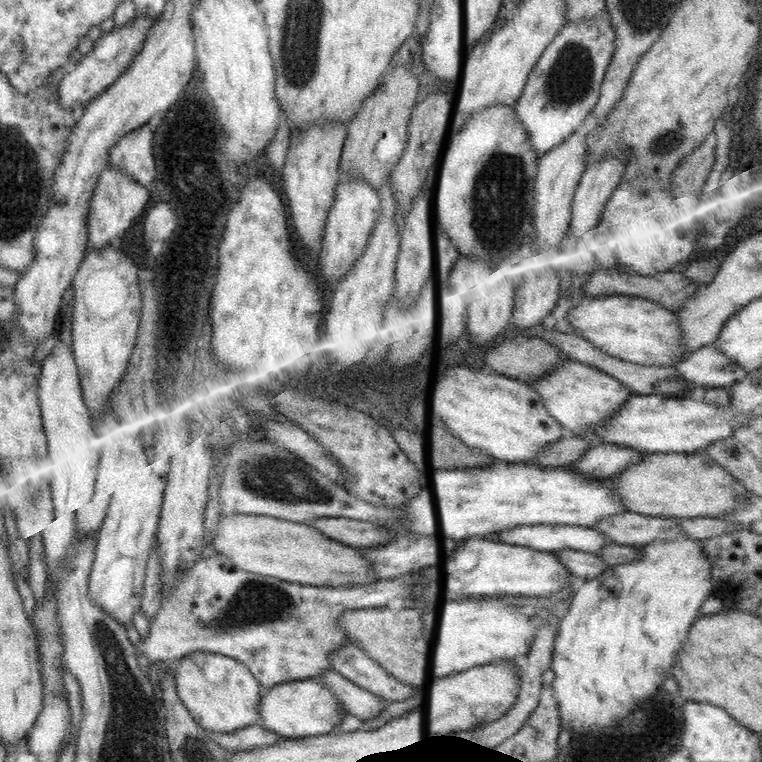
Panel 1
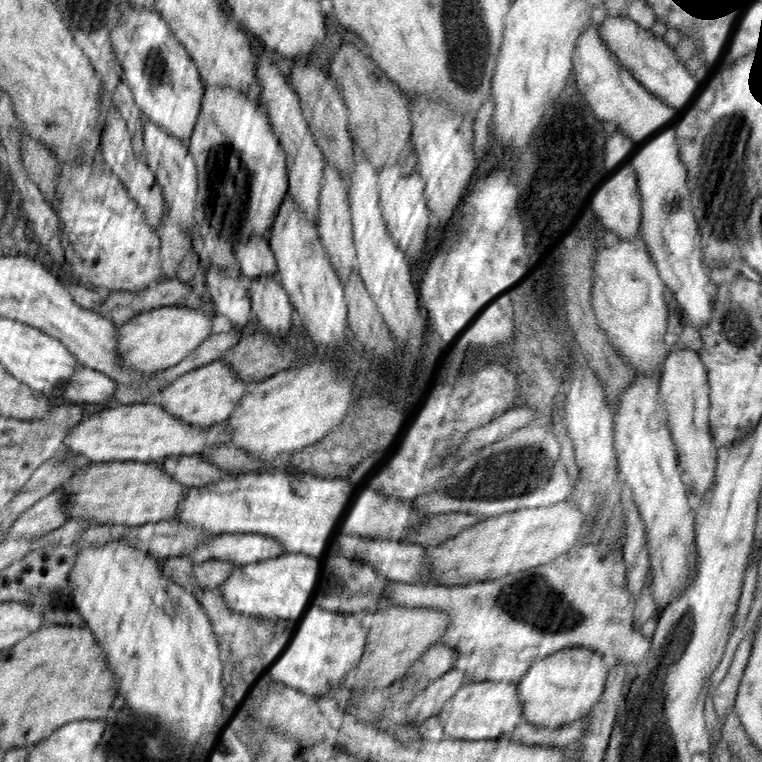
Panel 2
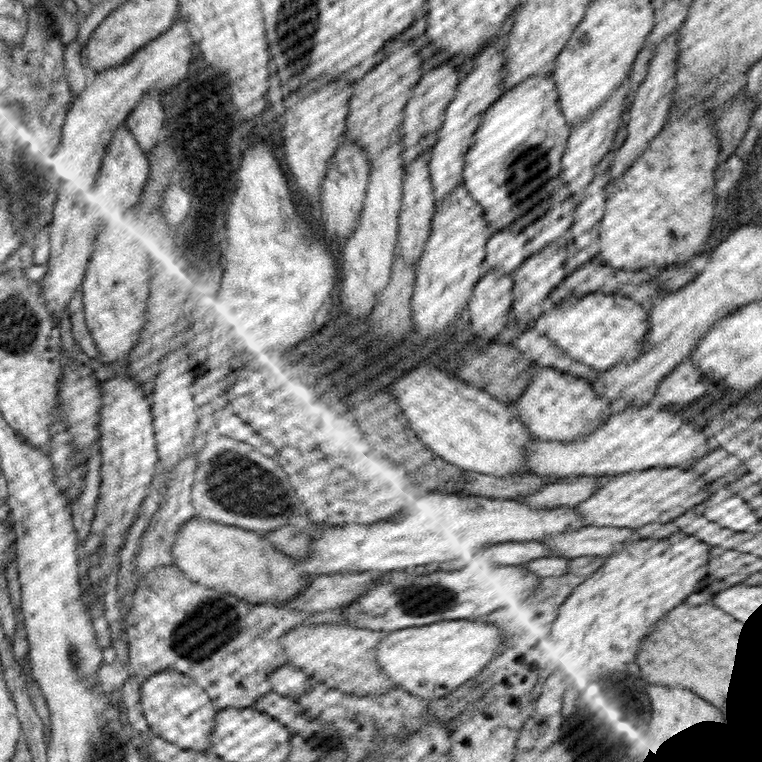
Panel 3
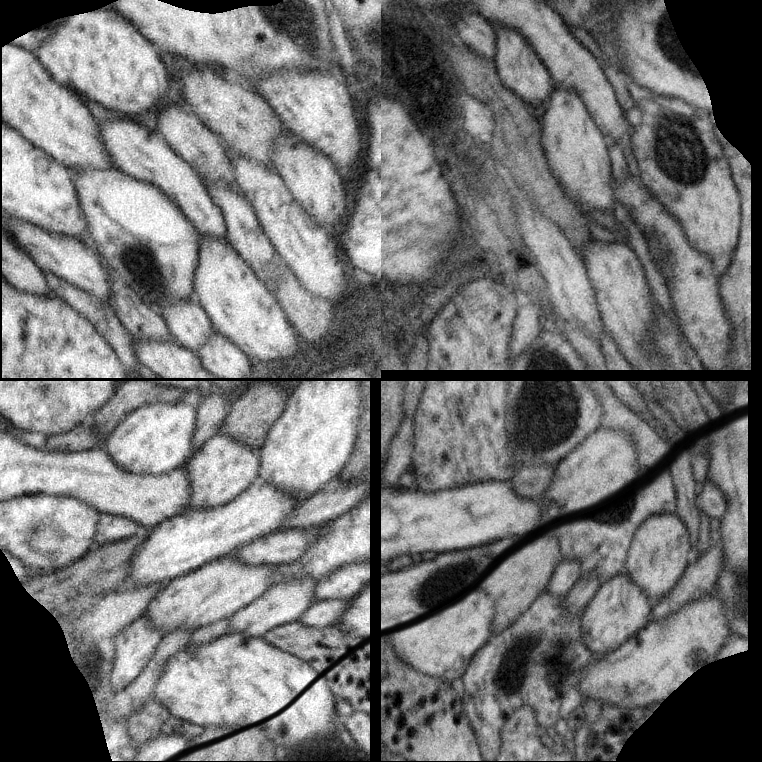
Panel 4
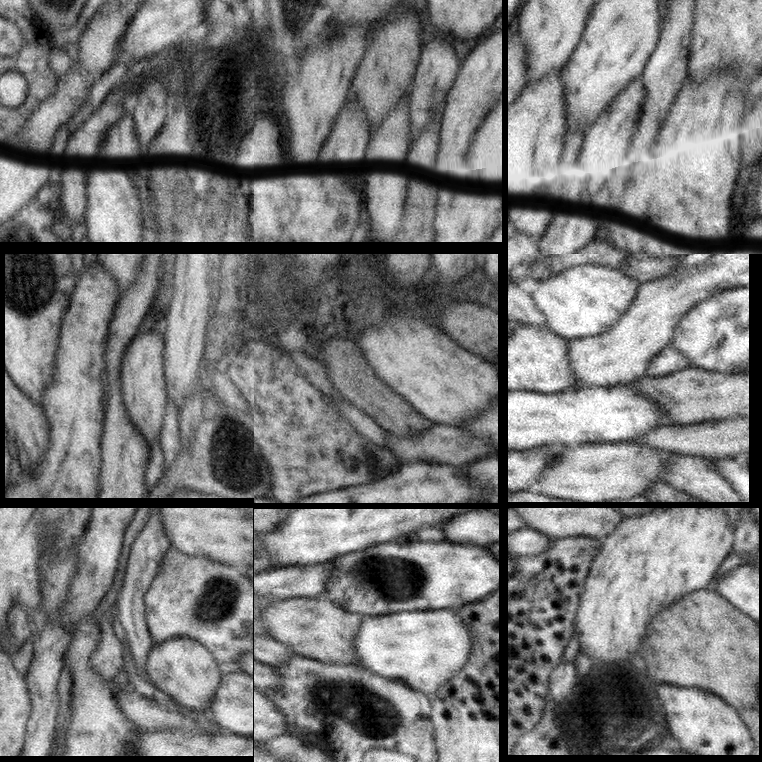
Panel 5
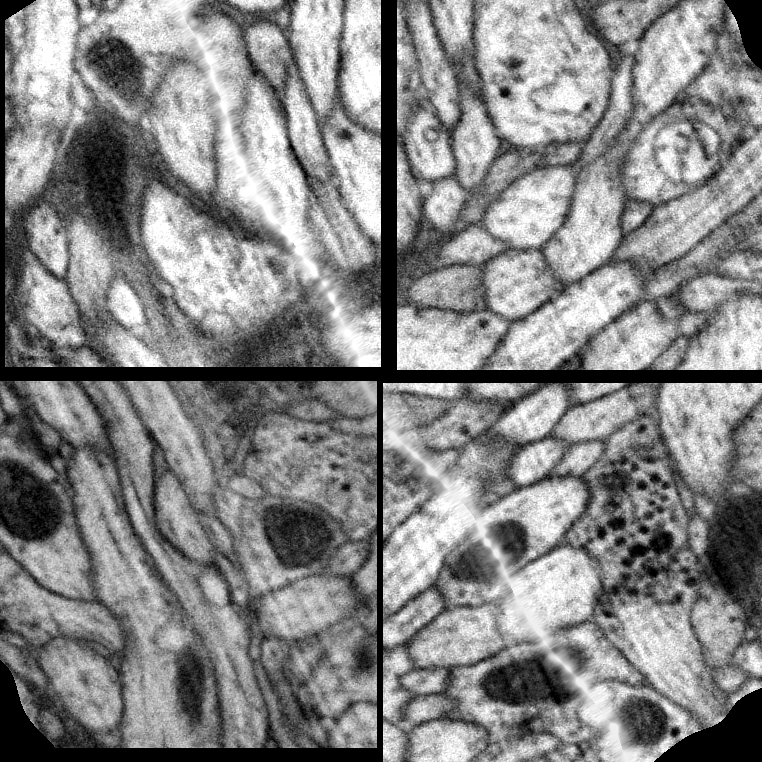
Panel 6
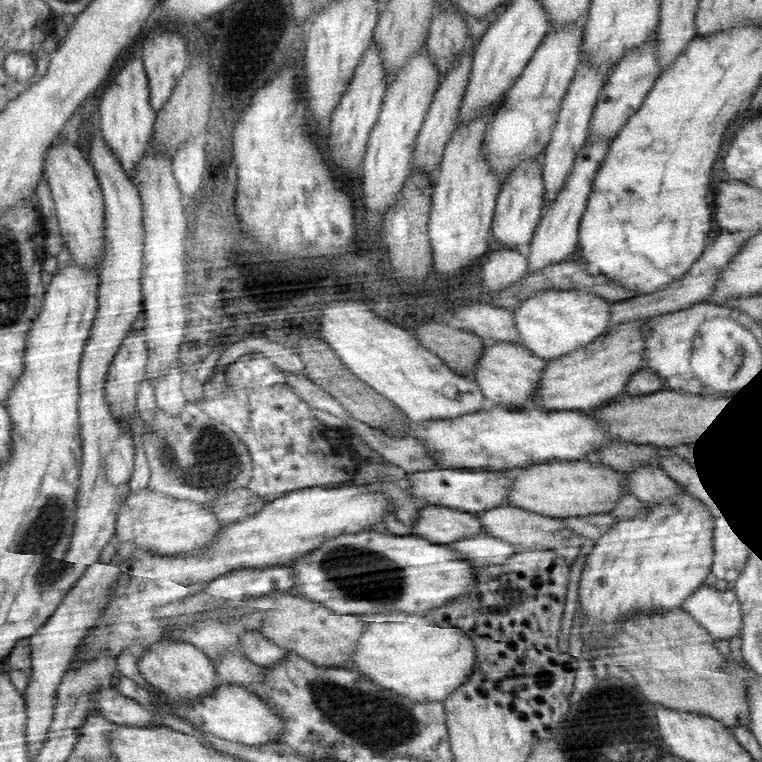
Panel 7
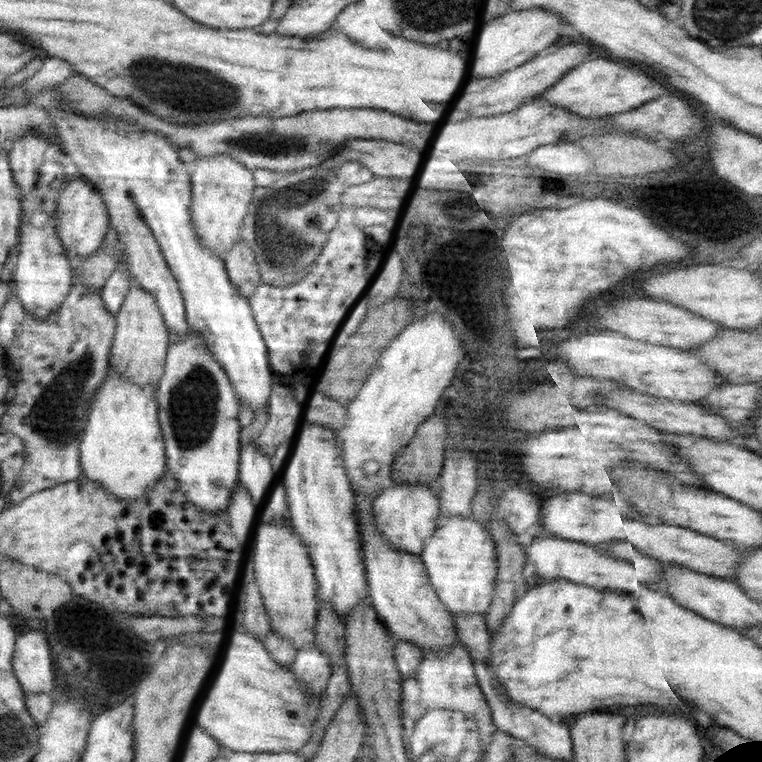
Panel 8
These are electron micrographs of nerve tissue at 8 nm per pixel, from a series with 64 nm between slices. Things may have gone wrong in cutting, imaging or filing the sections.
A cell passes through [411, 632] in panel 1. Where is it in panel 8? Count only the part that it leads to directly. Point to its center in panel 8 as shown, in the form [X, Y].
[137, 353]

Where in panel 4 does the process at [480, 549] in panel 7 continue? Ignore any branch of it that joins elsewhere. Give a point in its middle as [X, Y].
[322, 614]

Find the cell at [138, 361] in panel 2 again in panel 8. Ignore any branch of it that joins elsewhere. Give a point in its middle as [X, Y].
[460, 558]

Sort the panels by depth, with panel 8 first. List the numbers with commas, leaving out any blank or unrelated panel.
8, 7, 6, 5, 4, 3, 2, 1

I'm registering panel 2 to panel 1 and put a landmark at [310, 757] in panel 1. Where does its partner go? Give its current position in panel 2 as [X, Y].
[465, 760]

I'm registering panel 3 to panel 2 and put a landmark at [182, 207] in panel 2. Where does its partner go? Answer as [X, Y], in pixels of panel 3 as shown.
[574, 195]

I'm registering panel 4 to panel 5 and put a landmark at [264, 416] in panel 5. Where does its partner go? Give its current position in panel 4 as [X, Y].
[490, 359]

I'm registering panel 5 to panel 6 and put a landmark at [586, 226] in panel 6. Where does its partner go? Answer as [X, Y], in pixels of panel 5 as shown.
[613, 345]

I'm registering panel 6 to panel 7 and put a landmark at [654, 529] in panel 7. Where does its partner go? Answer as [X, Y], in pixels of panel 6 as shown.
[714, 330]

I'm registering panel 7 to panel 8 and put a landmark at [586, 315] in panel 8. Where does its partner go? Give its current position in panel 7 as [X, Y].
[347, 159]

